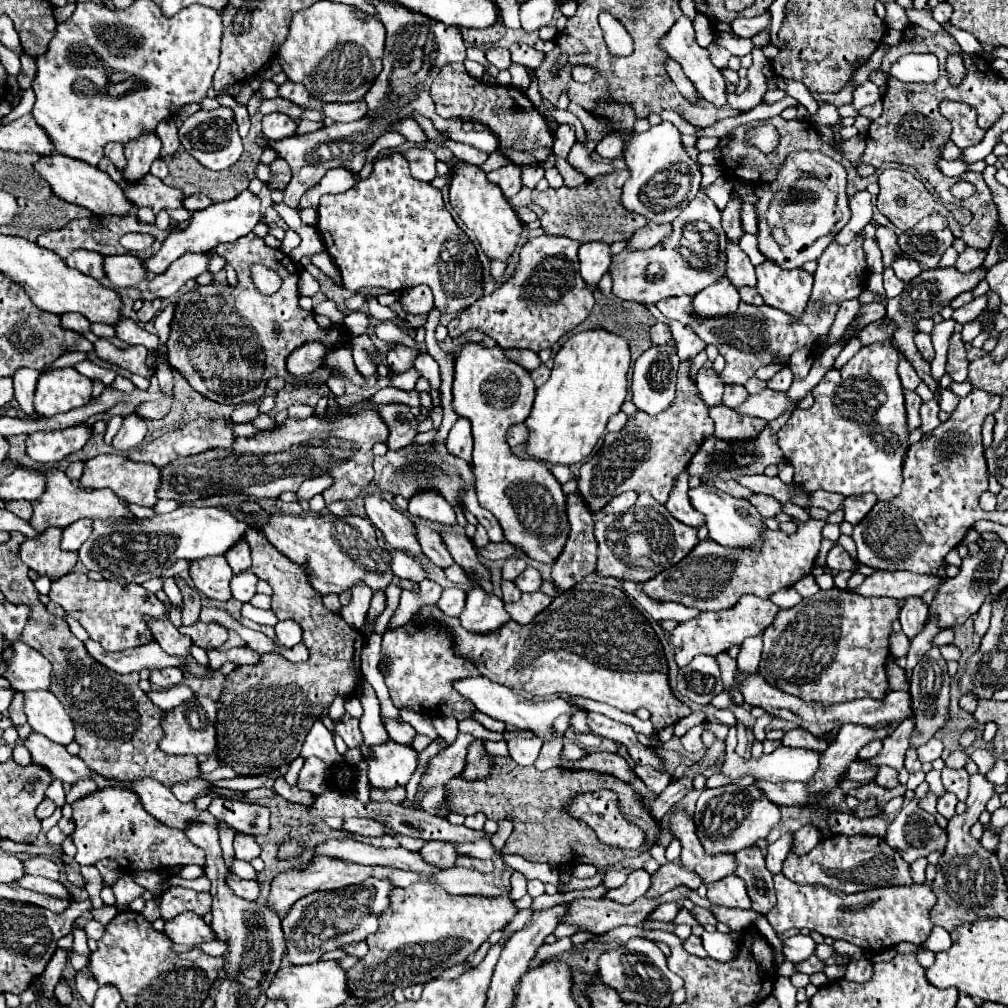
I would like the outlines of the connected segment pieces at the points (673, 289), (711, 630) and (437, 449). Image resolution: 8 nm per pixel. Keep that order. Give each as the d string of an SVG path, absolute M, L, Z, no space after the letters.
M704 190L672 222L672 234L650 250L628 250L612 256L612 294L622 300L656 304L668 296L694 296L726 274L726 234L720 226L720 210Z
M742 596L736 606L720 612L704 612L688 622L682 622L672 632L672 642L676 648L676 662L678 666L686 666L696 654L710 654L716 656L726 652L732 644L742 644L750 636L762 636L762 632L774 622L774 616L780 608L772 600L764 600L758 596Z
M410 444L408 448L400 448L394 452L386 452L384 456L374 456L374 482L380 492L392 492L392 496L402 496L410 500L418 492L426 492L426 488L444 496L452 506L458 506L466 512L462 504L464 488L474 486L474 470L472 464L458 456L450 456L446 452L446 444Z

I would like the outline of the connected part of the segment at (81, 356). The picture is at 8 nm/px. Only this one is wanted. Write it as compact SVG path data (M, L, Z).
M68 352L68 354L60 356L52 368L58 368L58 366L74 366L74 364L78 364L82 360L88 360L88 354L84 354L84 352Z

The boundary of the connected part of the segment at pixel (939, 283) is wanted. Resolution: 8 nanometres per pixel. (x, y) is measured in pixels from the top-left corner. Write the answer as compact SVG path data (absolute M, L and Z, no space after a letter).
M948 266L948 268L934 268L934 270L924 270L922 274L918 274L912 282L906 284L904 292L896 298L890 298L888 304L886 304L886 312L888 312L888 318L894 320L898 324L898 330L894 334L894 342L898 346L898 350L912 362L912 366L916 368L918 376L926 382L926 386L934 392L934 396L938 398L938 390L940 390L940 384L932 378L932 372L930 372L930 362L928 360L922 360L922 356L918 356L918 348L914 348L912 340L914 340L914 334L916 334L916 322L922 320L922 318L932 318L934 314L940 314L940 310L944 306L950 306L950 302L966 292L966 290L974 290L980 280L986 278L986 268L980 266L976 270L970 270L970 272L960 272L956 270L954 266Z

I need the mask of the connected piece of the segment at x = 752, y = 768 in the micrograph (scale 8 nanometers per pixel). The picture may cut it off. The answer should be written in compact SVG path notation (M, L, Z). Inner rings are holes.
M780 746L772 754L762 754L760 758L742 758L736 752L728 752L724 762L716 766L716 772L730 778L730 780L740 780L744 776L752 776L754 780L762 782L772 782L772 784L784 784L784 782L810 782L814 780L818 768L820 768L820 752L816 750L806 750L806 748L790 748L790 746Z

